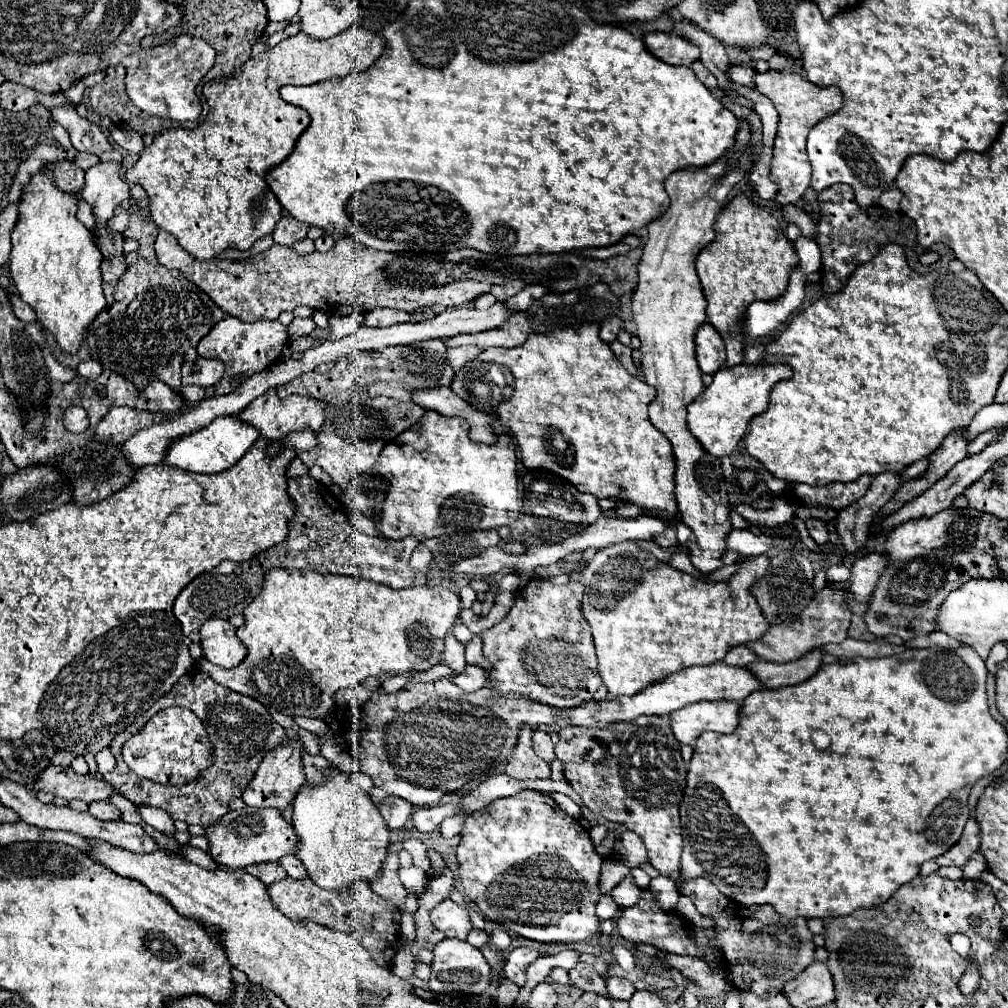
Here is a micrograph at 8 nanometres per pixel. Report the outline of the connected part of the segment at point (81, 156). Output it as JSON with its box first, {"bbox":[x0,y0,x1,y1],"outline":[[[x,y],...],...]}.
{"bbox":[75,153,99,171],"outline":[[[77,153],[77,161],[75,161],[75,165],[77,165],[79,169],[87,171],[89,167],[93,167],[93,165],[97,165],[97,163],[99,163],[99,159],[97,159],[95,155],[91,155],[91,153]]]}

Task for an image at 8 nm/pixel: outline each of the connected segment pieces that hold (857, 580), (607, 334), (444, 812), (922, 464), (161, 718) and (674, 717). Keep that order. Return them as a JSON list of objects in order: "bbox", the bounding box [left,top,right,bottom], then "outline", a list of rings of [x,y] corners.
[{"bbox":[851,553,887,601],"outline":[[[867,553],[859,557],[851,567],[851,591],[857,601],[869,601],[875,585],[887,567],[885,553]]]},{"bbox":[600,316,621,344],"outline":[[[614,316],[609,319],[605,319],[600,325],[600,338],[611,344],[611,341],[615,341],[617,339],[617,333],[619,333],[619,329],[621,329],[621,321],[619,318]]]},{"bbox":[411,803,457,833],"outline":[[[451,803],[451,805],[435,805],[435,807],[423,807],[423,809],[417,809],[411,817],[413,821],[413,827],[421,833],[429,833],[429,831],[435,831],[439,827],[439,823],[445,819],[445,817],[451,817],[451,815],[457,815],[457,807]]]},{"bbox":[899,459,927,481],"outline":[[[921,459],[921,461],[917,461],[917,463],[913,463],[913,465],[909,465],[905,471],[901,471],[899,475],[901,475],[901,479],[903,481],[907,481],[907,479],[915,479],[915,477],[919,477],[925,469],[927,469],[927,459]]]},{"bbox":[123,707,211,785],"outline":[[[169,707],[157,713],[141,733],[131,737],[123,745],[123,761],[145,779],[163,785],[185,785],[195,781],[211,765],[211,743],[205,733],[205,725],[183,707]]]},{"bbox":[669,701,739,745],"outline":[[[697,701],[683,709],[677,709],[669,715],[673,735],[679,743],[693,745],[695,739],[705,731],[715,733],[733,733],[739,723],[737,701]]]}]

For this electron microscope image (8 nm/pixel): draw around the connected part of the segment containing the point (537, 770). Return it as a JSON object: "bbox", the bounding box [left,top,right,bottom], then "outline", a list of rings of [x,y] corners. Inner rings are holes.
{"bbox":[505,725,549,779],"outline":[[[523,725],[523,729],[519,731],[515,749],[511,751],[511,757],[507,759],[507,767],[505,767],[505,773],[509,777],[515,777],[515,779],[549,777],[549,765],[543,759],[539,759],[535,755],[535,751],[531,749],[531,733],[533,733],[533,729],[529,725]],[[511,759],[517,759],[517,761],[511,765]]]}

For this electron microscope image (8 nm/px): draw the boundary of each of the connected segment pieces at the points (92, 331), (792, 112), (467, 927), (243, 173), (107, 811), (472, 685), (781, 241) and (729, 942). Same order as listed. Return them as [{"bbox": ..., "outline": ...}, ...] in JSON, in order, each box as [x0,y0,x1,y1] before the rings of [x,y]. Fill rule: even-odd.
[{"bbox":[87,257,225,391],"outline":[[[139,257],[137,261],[129,263],[125,275],[119,279],[115,287],[115,301],[107,305],[95,321],[91,321],[87,329],[87,343],[91,349],[91,359],[99,361],[103,369],[115,371],[129,381],[135,383],[137,389],[145,389],[147,381],[153,377],[159,377],[171,389],[179,391],[181,385],[181,365],[183,365],[183,353],[191,347],[195,347],[203,335],[207,335],[225,313],[203,293],[195,283],[187,281],[177,269],[167,269],[157,263],[157,259],[145,259]]]},{"bbox":[753,69,841,207],"outline":[[[769,69],[765,73],[755,73],[753,83],[759,89],[759,93],[763,93],[767,99],[773,101],[779,113],[779,129],[777,129],[773,161],[771,161],[771,179],[779,185],[775,201],[781,207],[789,203],[797,203],[811,183],[811,165],[805,153],[805,139],[812,127],[823,121],[825,117],[833,115],[841,107],[841,91],[837,87],[821,89],[795,71]]]},{"bbox":[431,899,473,941],"outline":[[[445,899],[431,909],[431,923],[445,933],[445,937],[455,937],[461,941],[467,941],[467,935],[473,929],[467,909],[453,903],[451,899]]]},{"bbox":[125,25,383,261],"outline":[[[351,25],[331,39],[313,39],[305,33],[297,33],[277,43],[269,51],[251,57],[231,77],[207,81],[203,85],[203,93],[209,101],[207,119],[195,129],[177,127],[163,131],[153,139],[153,145],[145,147],[137,163],[125,171],[127,181],[141,185],[149,195],[155,225],[169,231],[179,245],[199,261],[213,259],[217,253],[229,247],[247,251],[259,237],[269,235],[279,221],[281,205],[267,187],[265,175],[271,167],[287,159],[299,135],[309,127],[309,115],[299,113],[299,109],[293,105],[287,105],[281,99],[279,89],[283,85],[311,85],[367,69],[381,55],[383,47],[383,35],[361,25]]]},{"bbox":[89,801,121,821],"outline":[[[95,801],[89,805],[89,813],[93,817],[97,817],[99,821],[119,821],[121,813],[119,809],[115,809],[115,805],[111,805],[109,801]]]},{"bbox":[451,665,487,691],"outline":[[[465,665],[465,669],[459,675],[453,675],[451,681],[457,687],[461,687],[463,691],[477,691],[477,689],[485,687],[487,675],[485,675],[485,669],[477,667],[477,665]]]},{"bbox":[697,195,799,365],"outline":[[[743,195],[735,197],[713,225],[715,239],[697,255],[697,275],[707,299],[709,323],[719,331],[727,347],[727,365],[743,361],[743,337],[739,337],[739,321],[747,305],[753,301],[773,301],[783,297],[791,271],[799,265],[799,257],[791,243],[783,237],[779,221],[767,211],[753,205]]]},{"bbox":[681,877,815,999],"outline":[[[703,877],[685,881],[681,893],[691,897],[699,913],[715,919],[717,939],[721,941],[725,953],[745,953],[749,957],[749,967],[741,963],[735,965],[729,961],[729,969],[737,989],[751,991],[757,997],[769,999],[775,993],[779,993],[787,981],[797,977],[807,965],[813,963],[813,953],[815,953],[815,945],[811,941],[813,933],[807,929],[805,919],[799,917],[795,921],[783,923],[781,915],[777,915],[769,905],[741,907],[725,899],[723,895],[715,899],[715,885]]]}]

